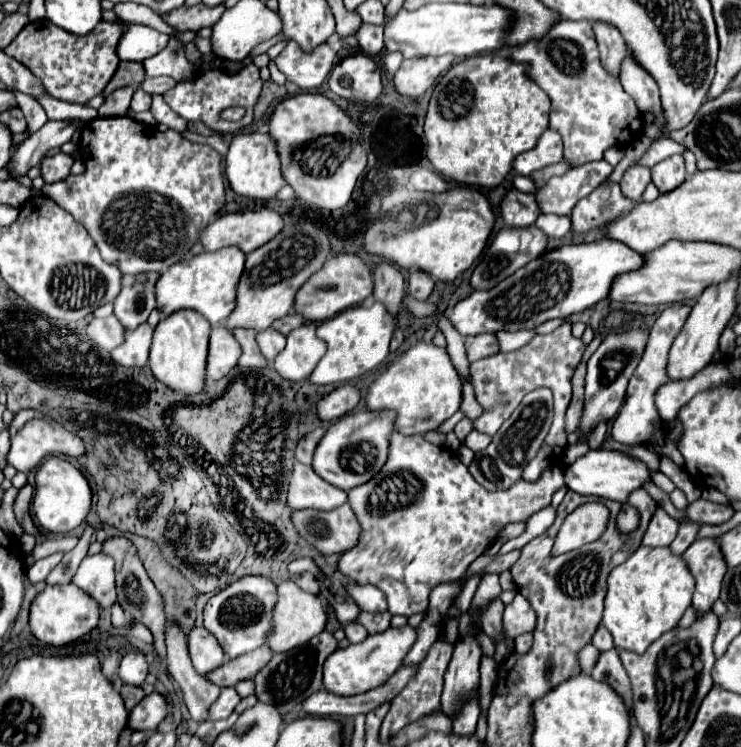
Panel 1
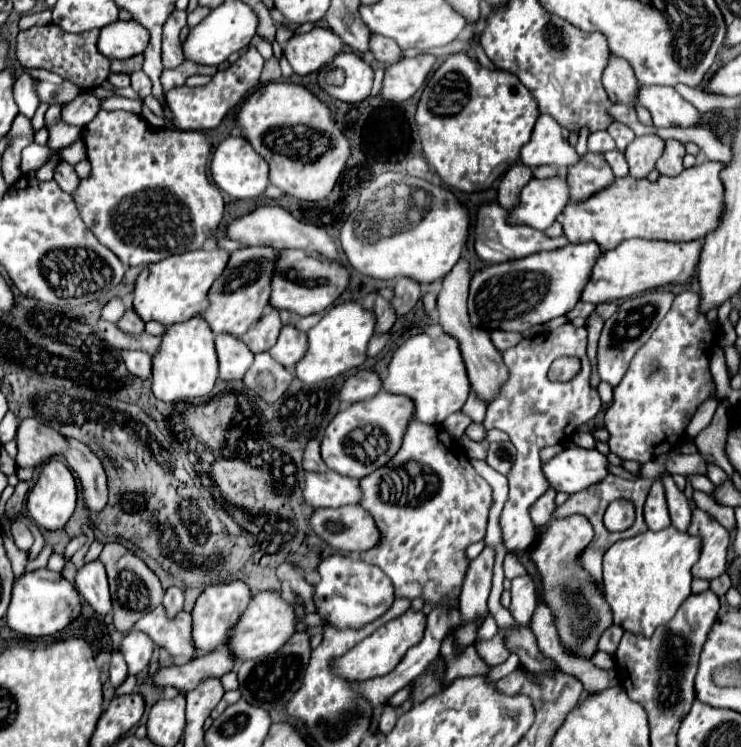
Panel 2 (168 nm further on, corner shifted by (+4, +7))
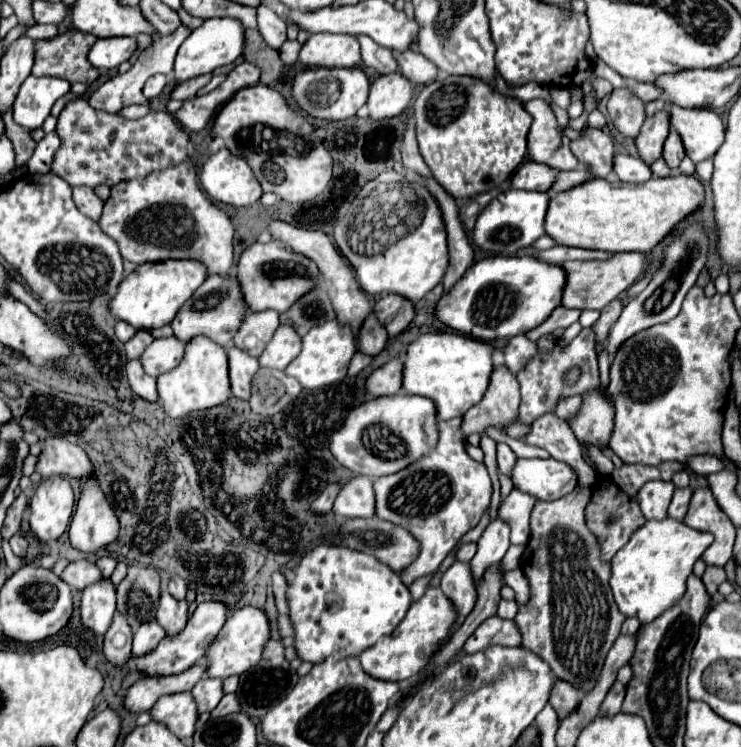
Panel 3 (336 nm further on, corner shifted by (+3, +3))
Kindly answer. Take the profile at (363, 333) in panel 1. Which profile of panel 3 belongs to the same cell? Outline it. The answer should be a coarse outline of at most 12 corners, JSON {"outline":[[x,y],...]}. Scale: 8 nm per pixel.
{"outline":[[338,320],[302,336],[284,370],[302,388],[342,380],[356,354],[350,324]]}

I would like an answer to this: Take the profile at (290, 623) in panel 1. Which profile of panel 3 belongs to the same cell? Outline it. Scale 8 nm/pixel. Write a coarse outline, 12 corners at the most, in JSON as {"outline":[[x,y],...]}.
{"outline":[[264,608],[236,610],[208,648],[208,676],[250,670],[270,640]]}

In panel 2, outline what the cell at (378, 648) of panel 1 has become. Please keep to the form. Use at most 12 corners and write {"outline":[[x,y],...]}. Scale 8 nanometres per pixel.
{"outline":[[407,610],[345,656],[333,672],[363,682],[389,674],[423,640],[427,616]]}

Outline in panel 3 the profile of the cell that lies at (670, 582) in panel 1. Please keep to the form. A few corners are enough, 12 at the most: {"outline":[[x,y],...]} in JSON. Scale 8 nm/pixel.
{"outline":[[648,520],[610,560],[618,610],[654,622],[710,534]]}

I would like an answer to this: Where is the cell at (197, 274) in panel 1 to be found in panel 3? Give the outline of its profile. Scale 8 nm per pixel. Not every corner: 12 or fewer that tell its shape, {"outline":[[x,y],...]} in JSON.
{"outline":[[198,260],[138,266],[110,300],[136,330],[170,324],[208,278]]}

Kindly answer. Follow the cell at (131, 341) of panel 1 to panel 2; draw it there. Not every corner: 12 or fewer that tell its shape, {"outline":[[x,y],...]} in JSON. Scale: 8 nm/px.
{"outline":[[123,350],[121,358],[133,376],[151,376],[151,356]]}

